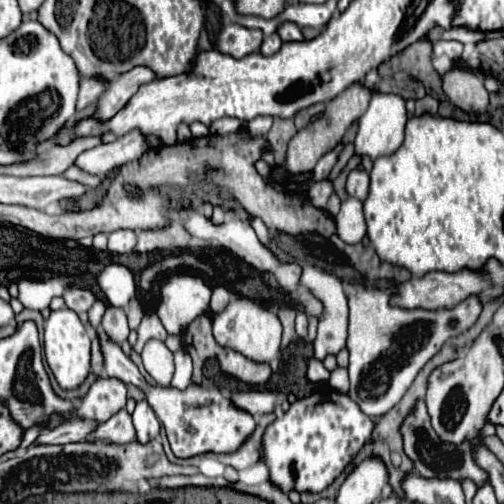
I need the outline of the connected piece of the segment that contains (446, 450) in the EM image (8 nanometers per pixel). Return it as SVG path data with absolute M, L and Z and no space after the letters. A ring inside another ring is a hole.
M418 401L416 409L412 415L406 417L404 425L402 425L402 437L404 437L404 451L406 455L412 459L416 471L426 477L426 479L472 479L476 485L484 485L488 481L488 473L474 465L472 459L472 445L470 441L464 441L462 445L450 445L450 443L442 443L438 439L438 435L434 433L432 425L430 425L430 417L426 411L426 403Z

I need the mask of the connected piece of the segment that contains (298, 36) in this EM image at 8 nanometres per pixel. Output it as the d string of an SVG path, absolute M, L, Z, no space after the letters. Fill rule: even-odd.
M284 23L284 25L280 27L280 33L278 33L278 35L280 35L282 41L302 41L302 39L304 39L300 27L294 25L294 23Z

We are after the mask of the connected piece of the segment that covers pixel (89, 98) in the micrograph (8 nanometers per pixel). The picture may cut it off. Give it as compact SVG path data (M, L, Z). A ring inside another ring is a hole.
M80 79L80 91L78 91L78 103L76 103L76 109L82 111L84 107L92 105L100 93L106 89L106 81L100 81L100 79Z

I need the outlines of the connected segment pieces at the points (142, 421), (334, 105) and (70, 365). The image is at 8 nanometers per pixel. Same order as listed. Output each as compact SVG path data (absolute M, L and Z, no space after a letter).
M146 401L136 403L136 409L132 413L132 423L136 429L138 443L148 443L150 439L158 437L158 433L160 433L160 421L154 415L154 411L150 409L150 405L146 405Z
M354 83L352 87L348 87L344 93L340 93L338 97L330 99L326 103L326 111L324 117L316 119L314 123L310 123L306 129L298 131L294 135L294 139L288 145L288 157L286 157L286 171L294 173L294 175L302 175L302 173L310 173L314 169L314 165L318 163L318 159L322 155L326 155L328 151L332 151L340 139L344 137L346 129L360 119L360 115L366 111L370 101L370 91L364 89L360 83Z
M72 309L52 311L44 325L44 357L62 389L78 389L90 373L90 337Z

